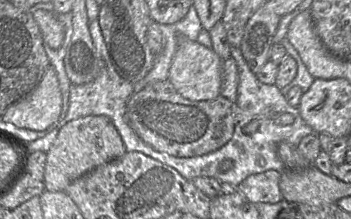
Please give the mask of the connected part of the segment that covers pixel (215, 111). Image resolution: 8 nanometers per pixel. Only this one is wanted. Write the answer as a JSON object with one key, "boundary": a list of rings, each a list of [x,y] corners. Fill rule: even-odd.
{"boundary":[[[168,80],[156,81],[131,95],[126,106],[125,120],[154,150],[187,159],[214,153],[232,139],[235,106],[236,103],[222,95],[213,100],[191,101],[182,97]]]}

